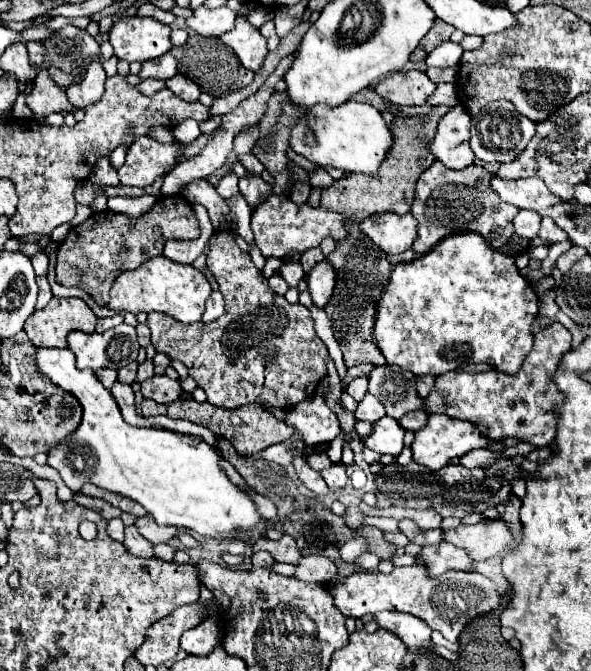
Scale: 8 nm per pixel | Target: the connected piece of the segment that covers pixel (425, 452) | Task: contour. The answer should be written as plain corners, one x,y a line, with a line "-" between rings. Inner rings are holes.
431,414
429,422
425,428
421,428
419,432
415,432
415,440
411,444
413,448
413,460
421,466
427,466
431,470
439,470
443,466
447,466
447,462
455,456
463,456
469,450
475,448
489,448
493,444
503,444
503,440
495,442
495,440
487,440
479,428
475,428
475,424
469,424
465,420
457,420
457,418
449,418
449,416
439,416
439,414

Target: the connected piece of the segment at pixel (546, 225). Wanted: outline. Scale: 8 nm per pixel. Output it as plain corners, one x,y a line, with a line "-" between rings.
543,218
543,220
541,220
539,238
541,238
543,242
549,242
549,244
555,244
555,242
569,240
567,232
563,232
563,228
559,228
559,226
557,226
553,220
547,220
547,218

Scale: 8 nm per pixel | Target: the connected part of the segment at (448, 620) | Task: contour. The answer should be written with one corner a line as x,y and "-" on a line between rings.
421,564
395,568
391,574
369,572
347,578
335,576
329,584
329,590
335,596
335,606
345,616
361,618
365,614
377,614
383,610
407,612
425,620
433,630
439,630
453,644
459,644
459,634
469,624
469,620
483,616
483,612
493,612
503,604
503,596
497,592
495,584
479,572
451,570
439,578
431,578

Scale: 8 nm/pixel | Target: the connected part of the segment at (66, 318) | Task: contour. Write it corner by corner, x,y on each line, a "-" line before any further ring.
53,296
43,310
35,310
31,314
31,320
25,324
25,332
35,346
65,348
69,332
81,330
91,334
95,332
95,324
97,316
81,298

